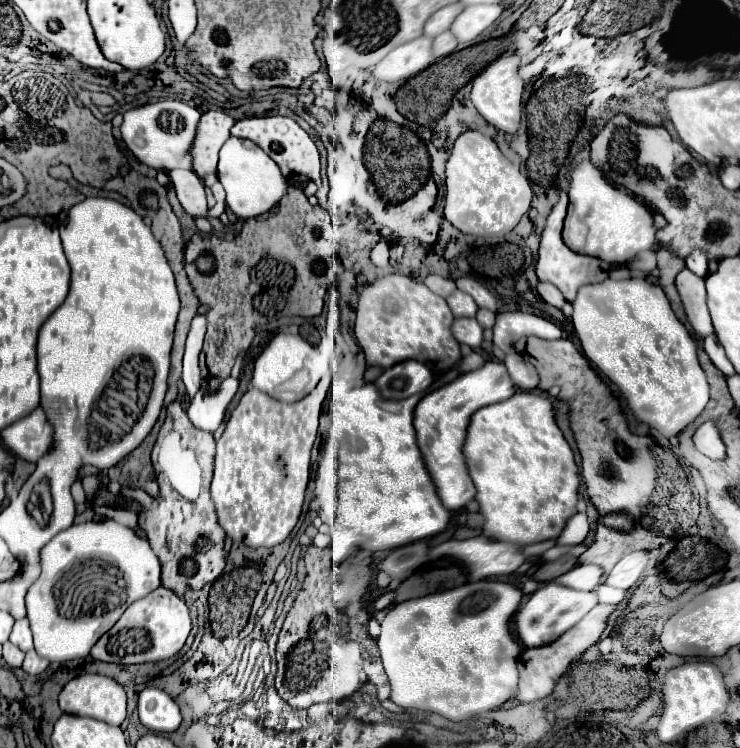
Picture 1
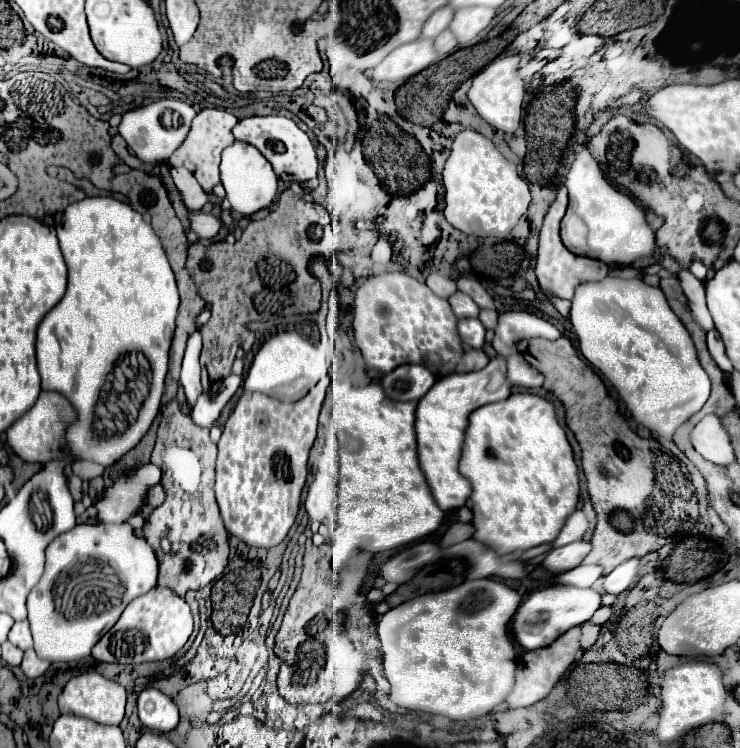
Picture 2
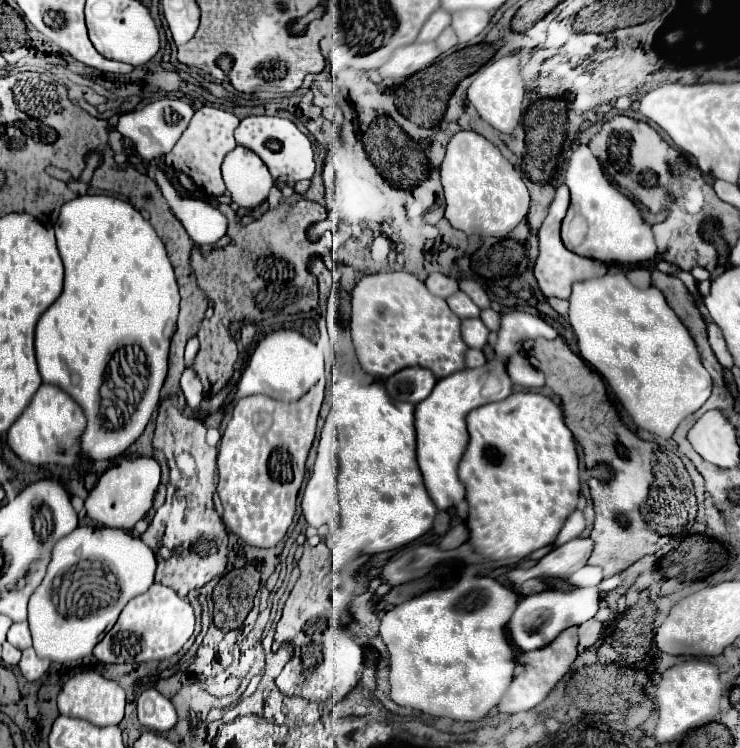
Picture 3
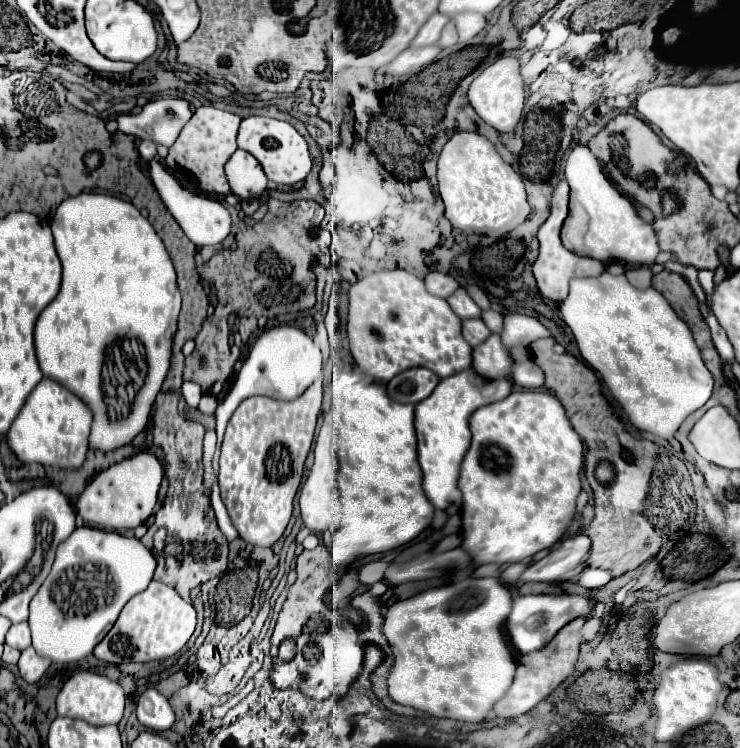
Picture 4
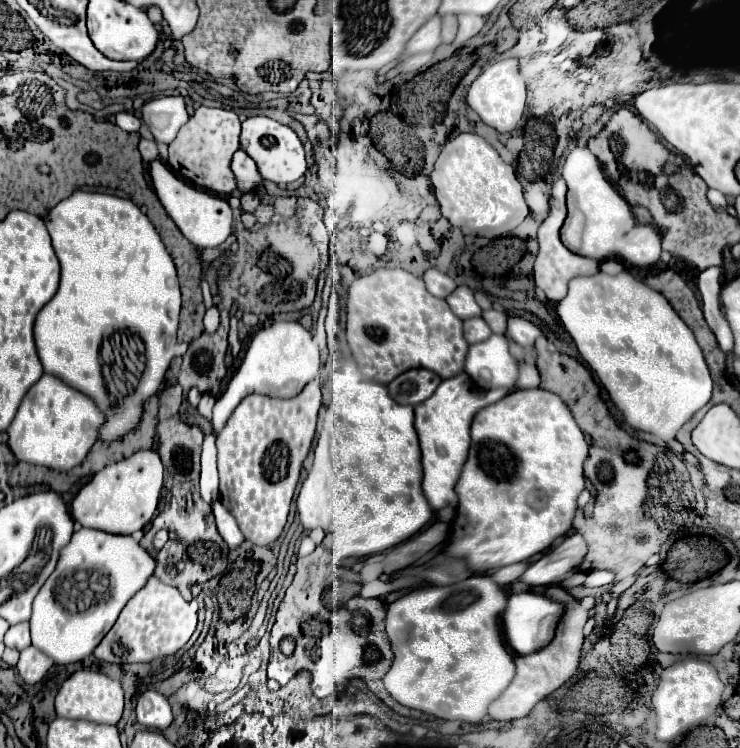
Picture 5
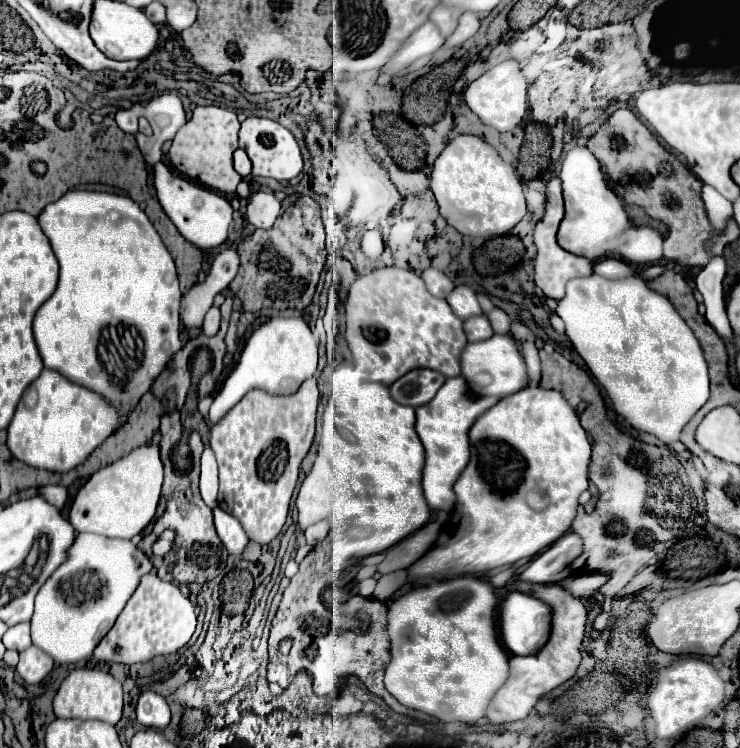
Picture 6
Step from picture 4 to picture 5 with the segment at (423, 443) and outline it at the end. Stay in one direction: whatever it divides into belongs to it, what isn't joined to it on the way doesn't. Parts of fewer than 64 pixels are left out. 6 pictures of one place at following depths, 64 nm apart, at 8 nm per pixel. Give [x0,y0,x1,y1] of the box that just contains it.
[414,372,506,510]

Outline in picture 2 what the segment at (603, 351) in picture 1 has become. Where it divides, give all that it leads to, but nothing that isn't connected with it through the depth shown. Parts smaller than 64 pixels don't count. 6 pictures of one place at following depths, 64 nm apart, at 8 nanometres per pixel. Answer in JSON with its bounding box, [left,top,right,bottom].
[570,276,710,440]

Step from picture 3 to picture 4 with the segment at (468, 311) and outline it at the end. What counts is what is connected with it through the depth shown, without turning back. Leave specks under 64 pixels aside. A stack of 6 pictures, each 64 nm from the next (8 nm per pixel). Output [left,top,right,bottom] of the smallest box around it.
[448,288,482,320]

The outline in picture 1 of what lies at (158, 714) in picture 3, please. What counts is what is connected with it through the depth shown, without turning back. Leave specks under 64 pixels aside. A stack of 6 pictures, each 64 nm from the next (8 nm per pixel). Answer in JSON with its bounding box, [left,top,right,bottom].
[138,688,180,732]

